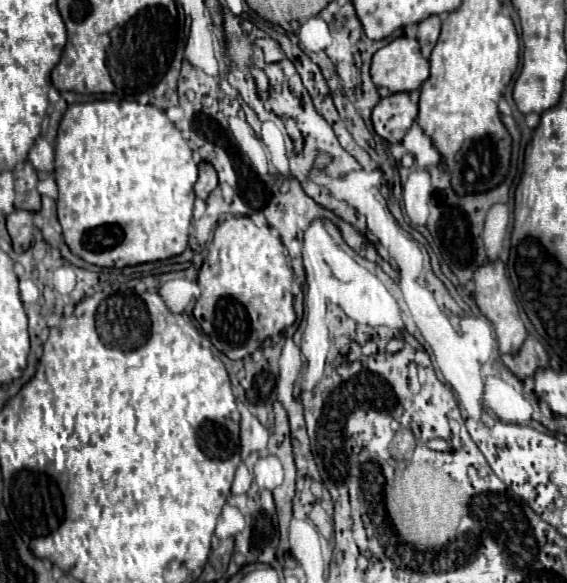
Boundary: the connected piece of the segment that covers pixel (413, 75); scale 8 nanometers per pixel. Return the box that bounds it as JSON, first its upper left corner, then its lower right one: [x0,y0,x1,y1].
[372,36,430,94]

